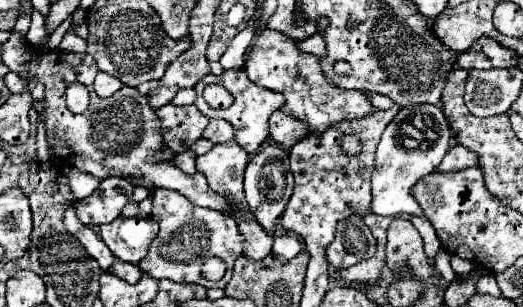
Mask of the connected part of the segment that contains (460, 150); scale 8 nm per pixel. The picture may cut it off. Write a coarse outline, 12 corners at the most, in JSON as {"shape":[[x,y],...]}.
{"shape":[[461,144],[449,148],[435,172],[477,166],[477,154]]}

